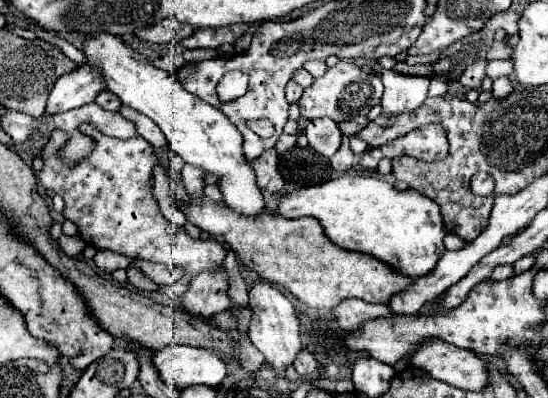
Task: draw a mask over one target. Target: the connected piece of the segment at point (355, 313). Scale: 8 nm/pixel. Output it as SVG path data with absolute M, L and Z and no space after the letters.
M345 300L345 304L339 304L335 310L335 322L345 330L353 332L369 318L385 318L391 316L391 310L385 304L369 304L363 300Z

